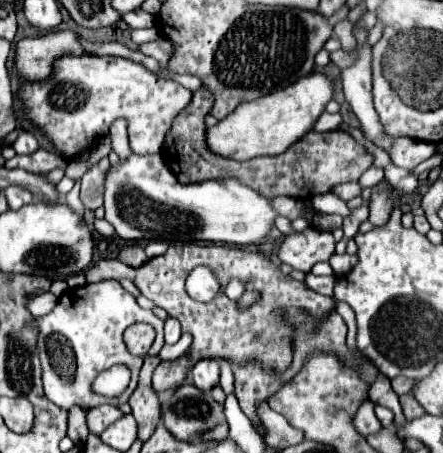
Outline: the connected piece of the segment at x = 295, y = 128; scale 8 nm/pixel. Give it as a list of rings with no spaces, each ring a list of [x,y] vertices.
[[[311,73],[291,87],[283,91],[275,91],[271,95],[239,103],[239,107],[221,119],[217,125],[207,127],[205,143],[207,149],[219,157],[247,161],[263,155],[283,153],[289,145],[307,135],[317,121],[317,117],[325,111],[327,101],[333,99],[333,83],[329,77],[321,73]]]

